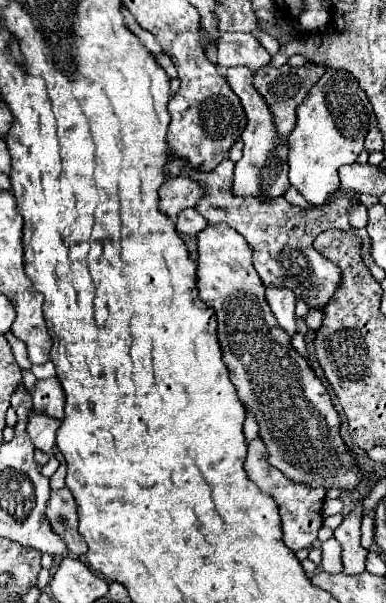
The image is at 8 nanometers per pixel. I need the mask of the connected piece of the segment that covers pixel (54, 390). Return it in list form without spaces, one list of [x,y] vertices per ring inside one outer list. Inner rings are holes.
[[[56,376],[46,380],[36,380],[34,390],[28,394],[32,398],[34,410],[42,410],[58,420],[64,418],[64,390]]]

